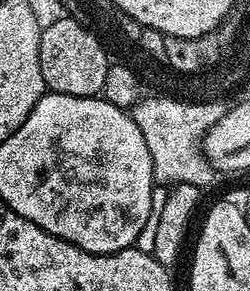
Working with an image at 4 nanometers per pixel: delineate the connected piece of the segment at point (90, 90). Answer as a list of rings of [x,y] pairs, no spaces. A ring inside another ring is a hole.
[[[62,17],[39,32],[39,64],[43,86],[56,95],[72,95],[89,99],[98,96],[105,85],[109,66],[107,51],[99,44],[94,30],[83,27],[76,19]]]

